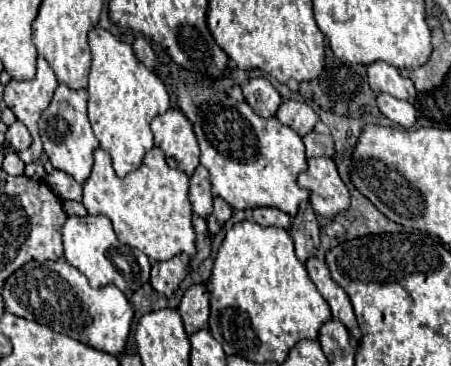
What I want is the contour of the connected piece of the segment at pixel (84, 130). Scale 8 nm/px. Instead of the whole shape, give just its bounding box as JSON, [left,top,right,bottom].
[38,83,98,183]

